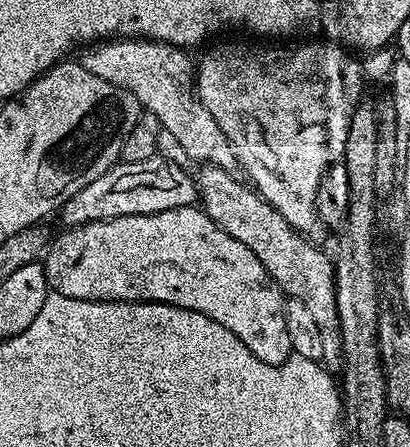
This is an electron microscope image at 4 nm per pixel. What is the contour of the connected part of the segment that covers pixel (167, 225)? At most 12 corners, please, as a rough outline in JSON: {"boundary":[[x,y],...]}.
{"boundary":[[202,208],[94,221],[45,253],[82,301],[209,315],[293,355],[283,290]]}

